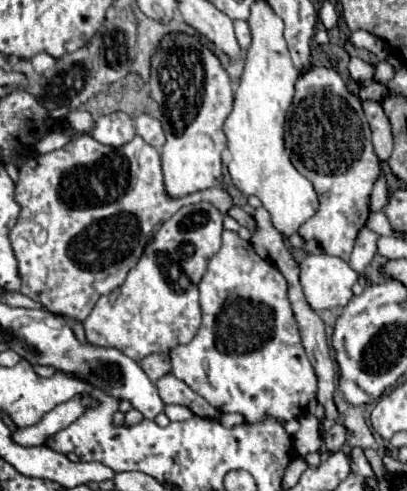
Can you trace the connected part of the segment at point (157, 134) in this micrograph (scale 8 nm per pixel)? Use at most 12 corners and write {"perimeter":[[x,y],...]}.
{"perimeter":[[151,115],[135,119],[135,131],[155,149],[163,147],[165,133]]}

